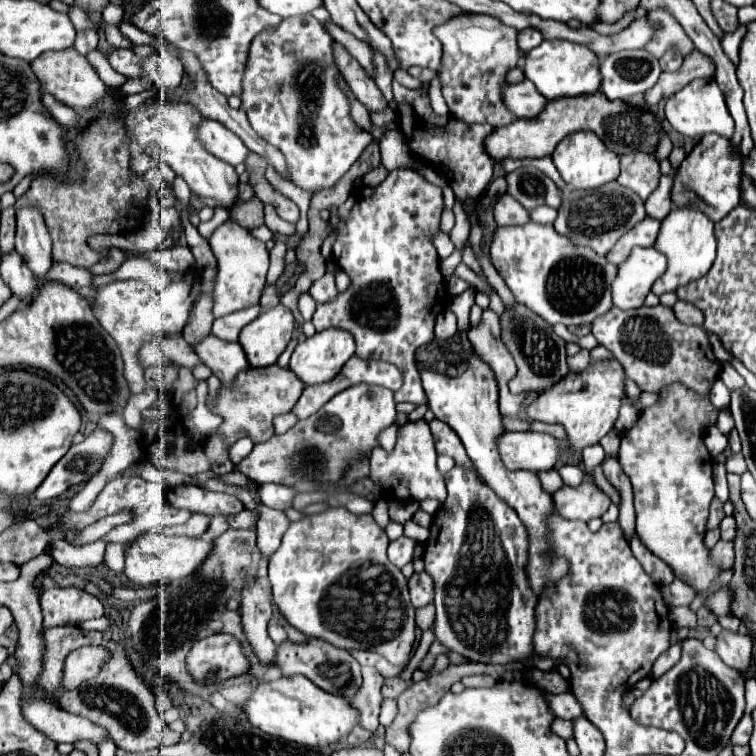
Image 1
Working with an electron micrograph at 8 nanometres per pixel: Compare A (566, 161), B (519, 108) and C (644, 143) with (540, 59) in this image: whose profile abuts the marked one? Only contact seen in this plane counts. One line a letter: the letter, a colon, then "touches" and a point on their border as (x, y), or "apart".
A: apart
B: touches (536, 88)
C: touches (573, 95)

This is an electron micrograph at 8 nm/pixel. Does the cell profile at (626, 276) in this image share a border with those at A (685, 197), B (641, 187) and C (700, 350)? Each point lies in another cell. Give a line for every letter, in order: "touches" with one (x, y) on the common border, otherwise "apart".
A: apart
B: apart
C: touches (627, 309)

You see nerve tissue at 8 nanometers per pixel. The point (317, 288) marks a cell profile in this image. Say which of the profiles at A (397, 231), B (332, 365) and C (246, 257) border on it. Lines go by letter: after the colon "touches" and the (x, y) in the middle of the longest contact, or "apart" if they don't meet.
A: touches (330, 300)
B: apart
C: apart

